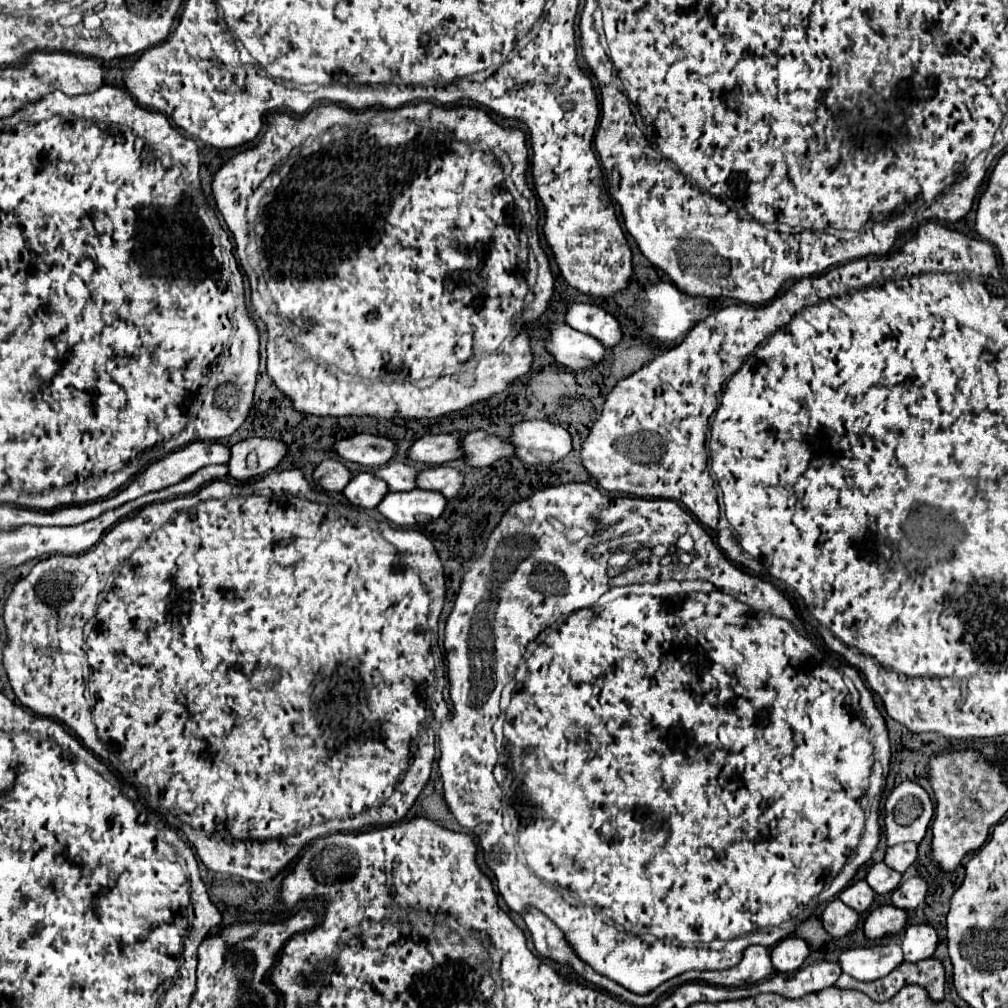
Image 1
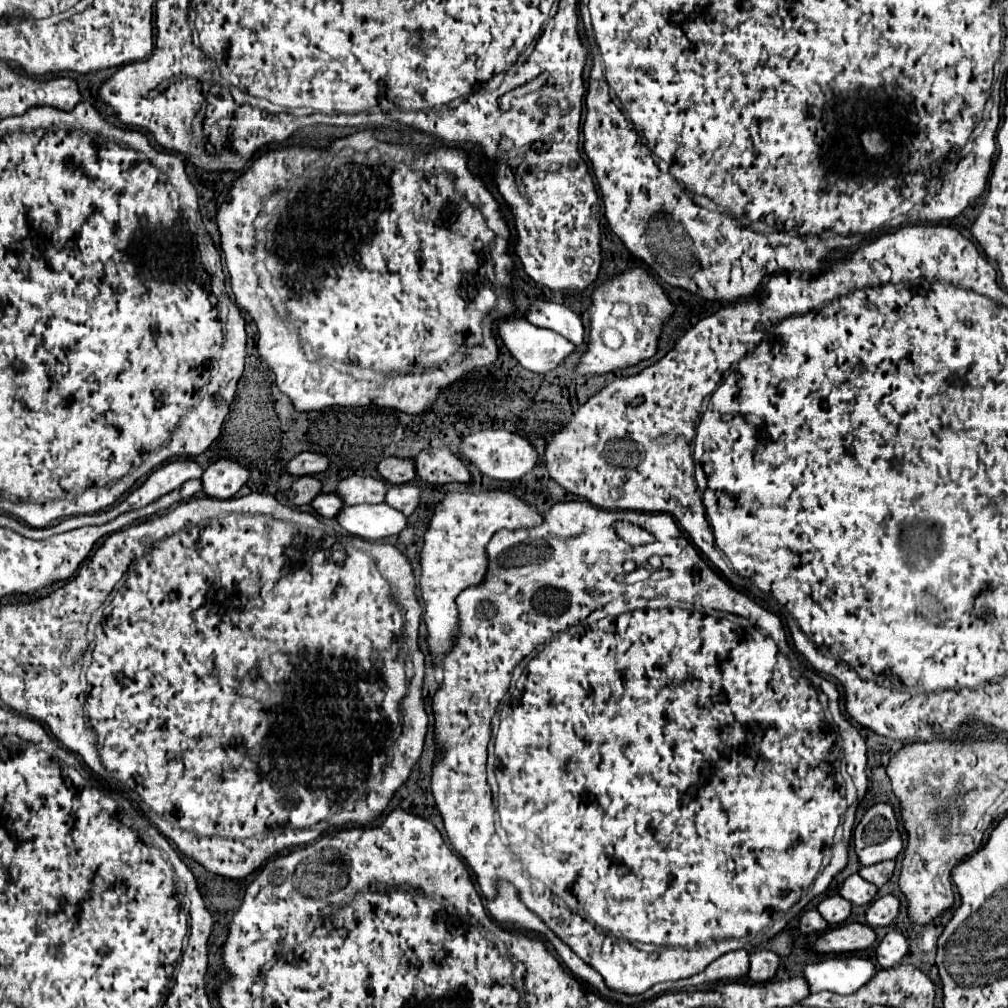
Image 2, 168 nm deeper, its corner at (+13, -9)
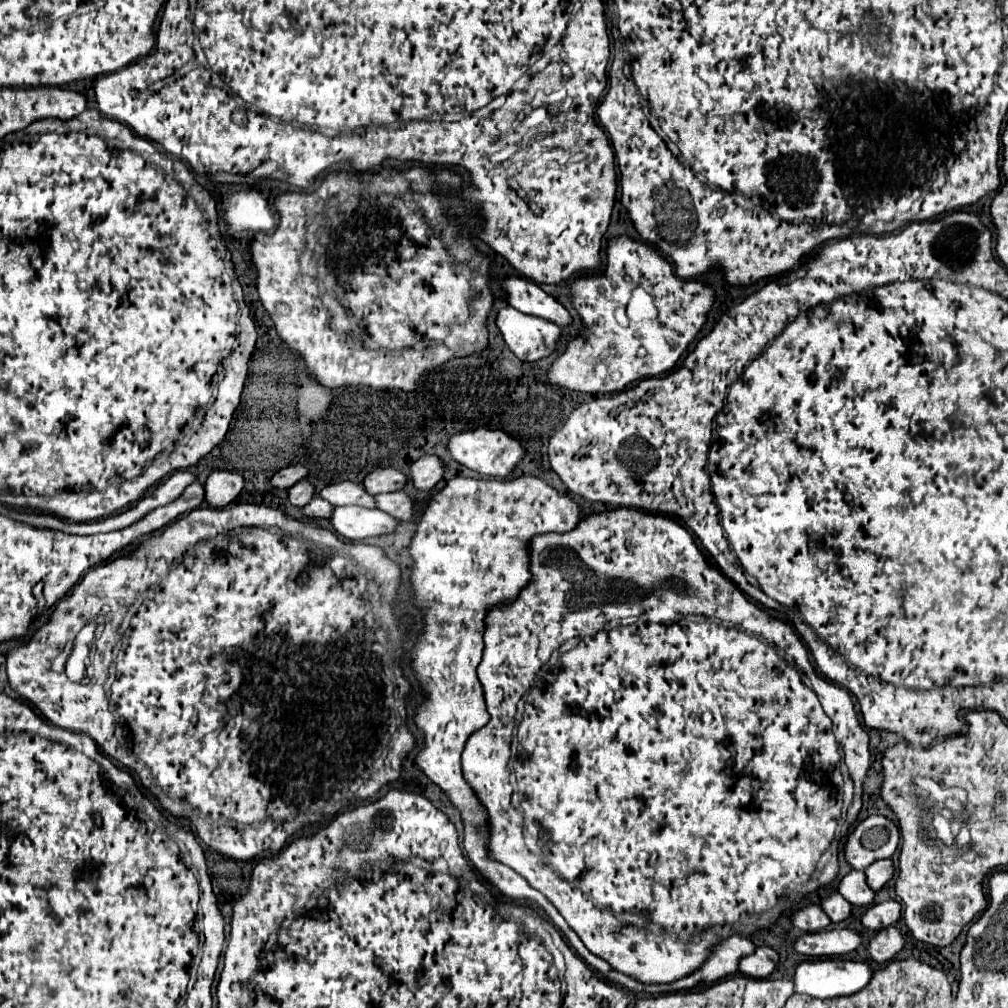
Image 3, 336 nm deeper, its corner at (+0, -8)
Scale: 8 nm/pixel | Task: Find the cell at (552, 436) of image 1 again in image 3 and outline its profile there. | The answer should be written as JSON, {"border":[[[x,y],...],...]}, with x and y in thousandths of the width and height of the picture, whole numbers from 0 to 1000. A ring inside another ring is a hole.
{"border":[[[484,425],[450,431],[450,435],[444,437],[444,446],[452,458],[460,460],[470,468],[490,474],[504,474],[510,468],[510,464],[524,452],[522,444],[512,435],[502,431],[500,427],[484,427]]]}

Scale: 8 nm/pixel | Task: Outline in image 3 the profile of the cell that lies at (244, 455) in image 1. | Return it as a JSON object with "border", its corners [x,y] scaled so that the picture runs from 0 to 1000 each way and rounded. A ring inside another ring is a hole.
{"border":[[[216,466],[206,472],[202,484],[204,484],[204,498],[216,504],[232,498],[238,492],[242,484],[242,474],[238,468]]]}

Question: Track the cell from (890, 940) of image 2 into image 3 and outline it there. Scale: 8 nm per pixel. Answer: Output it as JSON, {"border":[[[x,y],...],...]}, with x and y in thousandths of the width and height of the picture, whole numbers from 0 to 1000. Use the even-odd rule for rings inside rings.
{"border":[[[883,919],[883,921],[873,923],[863,933],[861,944],[863,944],[863,948],[869,954],[883,954],[883,952],[887,952],[895,944],[895,940],[897,940],[897,929],[895,929],[895,925],[889,919]]]}

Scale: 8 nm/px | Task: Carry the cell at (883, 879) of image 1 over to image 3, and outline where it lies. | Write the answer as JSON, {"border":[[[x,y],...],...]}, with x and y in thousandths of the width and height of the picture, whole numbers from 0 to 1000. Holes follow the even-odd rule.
{"border":[[[853,863],[839,867],[831,879],[831,885],[847,899],[863,899],[869,889],[869,885],[859,875],[859,867]]]}

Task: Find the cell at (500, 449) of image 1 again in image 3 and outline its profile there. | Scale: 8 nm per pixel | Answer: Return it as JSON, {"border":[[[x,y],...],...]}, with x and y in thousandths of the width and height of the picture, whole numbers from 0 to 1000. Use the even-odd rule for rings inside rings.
{"border":[[[423,450],[407,462],[407,476],[415,486],[427,486],[440,474],[440,458],[435,452]]]}

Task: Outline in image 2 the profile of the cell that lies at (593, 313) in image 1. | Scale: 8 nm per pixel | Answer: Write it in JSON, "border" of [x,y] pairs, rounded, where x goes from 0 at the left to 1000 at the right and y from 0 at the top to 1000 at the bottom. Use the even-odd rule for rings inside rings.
{"border":[[[531,297],[525,303],[525,307],[521,309],[521,316],[525,320],[533,322],[533,324],[541,324],[541,326],[547,326],[547,328],[559,332],[568,342],[576,342],[578,340],[578,332],[580,332],[578,320],[561,303],[553,303],[553,301],[547,301],[547,299]]]}

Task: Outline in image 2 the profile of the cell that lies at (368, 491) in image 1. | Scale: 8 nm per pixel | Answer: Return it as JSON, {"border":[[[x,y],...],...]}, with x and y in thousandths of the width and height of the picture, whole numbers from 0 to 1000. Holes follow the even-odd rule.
{"border":[[[326,489],[326,491],[314,491],[314,495],[311,495],[309,503],[313,505],[314,511],[328,515],[328,513],[332,513],[336,509],[334,505],[338,505],[340,499],[336,497],[336,493],[332,489]]]}

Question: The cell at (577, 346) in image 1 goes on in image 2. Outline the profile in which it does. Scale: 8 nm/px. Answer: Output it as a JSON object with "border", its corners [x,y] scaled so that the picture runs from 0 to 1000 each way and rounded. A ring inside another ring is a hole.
{"border":[[[505,314],[493,318],[493,332],[497,334],[499,342],[505,346],[505,350],[515,358],[517,364],[529,368],[529,370],[543,370],[545,366],[551,366],[570,344],[561,334],[553,332],[551,328],[537,326],[521,318],[519,314]]]}

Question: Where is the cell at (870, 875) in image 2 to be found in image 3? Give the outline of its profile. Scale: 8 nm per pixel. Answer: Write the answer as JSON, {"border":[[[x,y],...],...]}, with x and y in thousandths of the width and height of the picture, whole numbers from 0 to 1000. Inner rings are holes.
{"border":[[[871,853],[867,857],[863,857],[859,863],[859,871],[861,871],[861,879],[865,883],[875,883],[879,879],[879,875],[887,869],[889,865],[889,859],[885,853]]]}

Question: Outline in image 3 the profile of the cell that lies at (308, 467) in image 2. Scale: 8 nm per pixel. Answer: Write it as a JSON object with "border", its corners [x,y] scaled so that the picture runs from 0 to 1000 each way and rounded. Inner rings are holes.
{"border":[[[290,460],[290,462],[284,462],[284,464],[276,466],[276,468],[270,472],[270,482],[280,484],[280,486],[286,486],[286,484],[290,484],[296,476],[302,476],[306,470],[308,470],[306,462]]]}

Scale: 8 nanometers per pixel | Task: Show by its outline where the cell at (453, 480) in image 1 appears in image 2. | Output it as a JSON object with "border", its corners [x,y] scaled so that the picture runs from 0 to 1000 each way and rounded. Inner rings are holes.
{"border":[[[402,479],[402,481],[384,481],[384,489],[382,489],[382,499],[394,507],[398,507],[402,513],[406,513],[412,503],[416,501],[416,493],[418,493],[418,485],[414,481]]]}

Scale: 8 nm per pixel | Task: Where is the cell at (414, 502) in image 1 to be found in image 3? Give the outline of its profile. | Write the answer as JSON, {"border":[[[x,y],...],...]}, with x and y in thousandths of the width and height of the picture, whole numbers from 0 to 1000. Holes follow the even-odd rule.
{"border":[[[337,502],[331,506],[327,518],[339,534],[349,538],[389,530],[397,520],[397,516],[377,504],[367,506],[359,502]]]}

